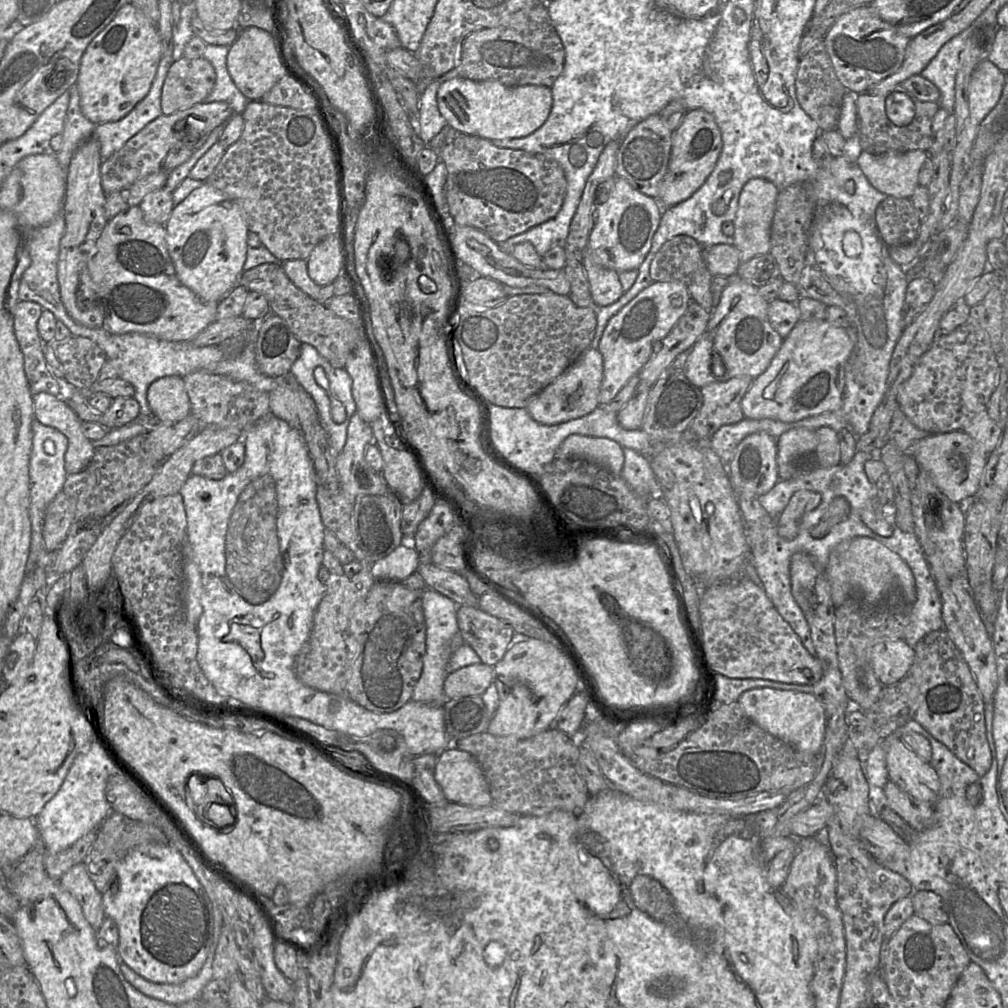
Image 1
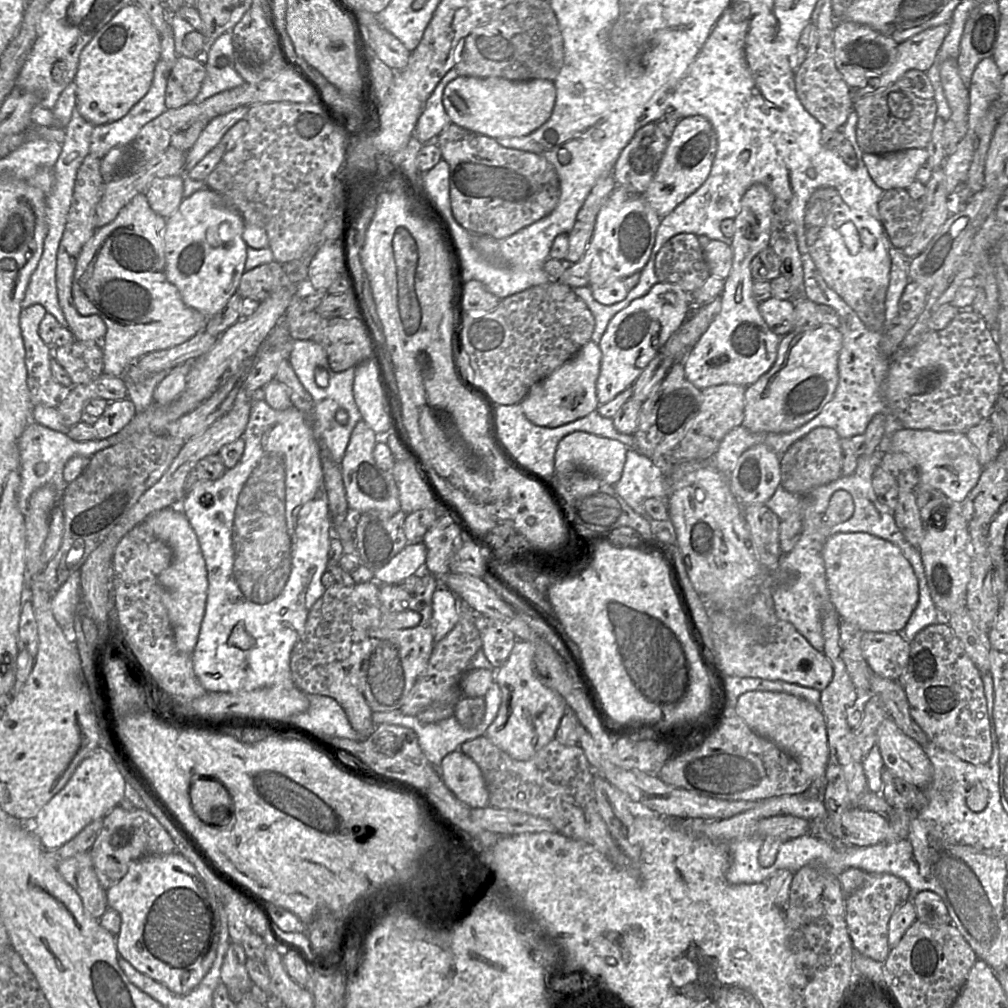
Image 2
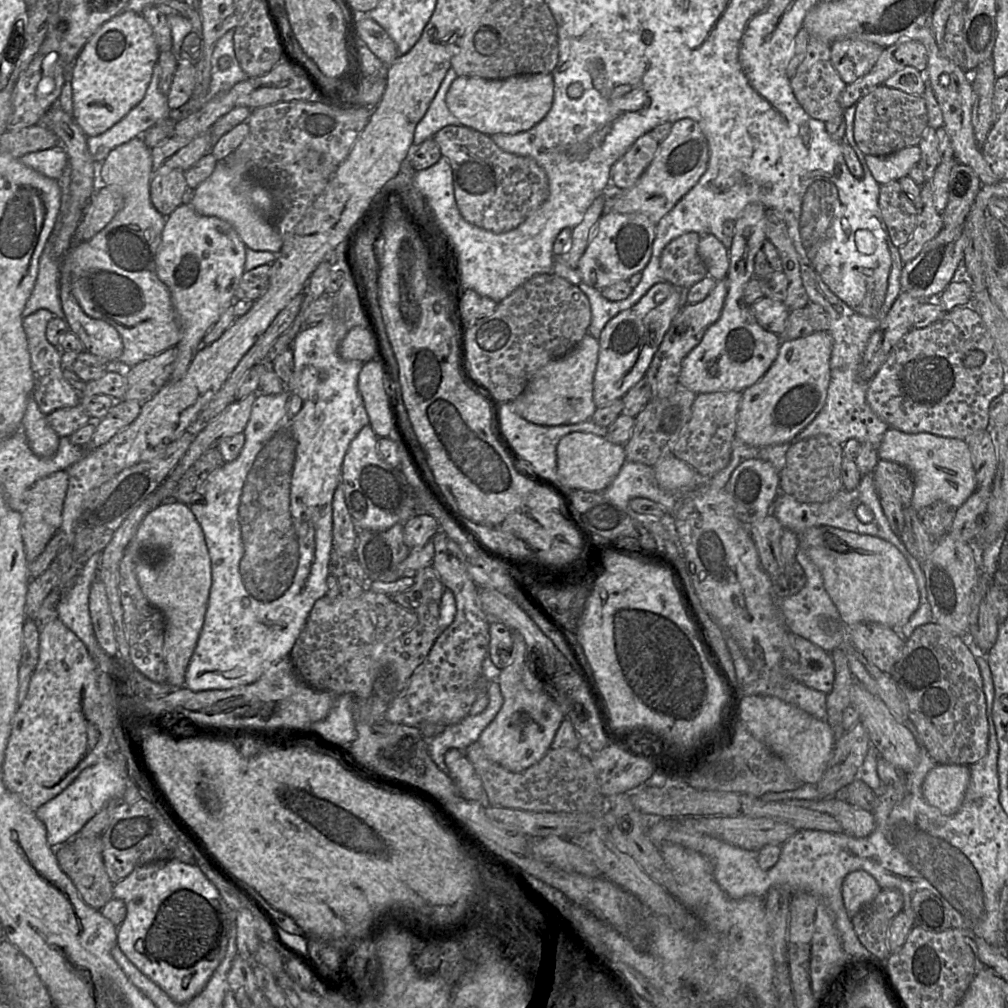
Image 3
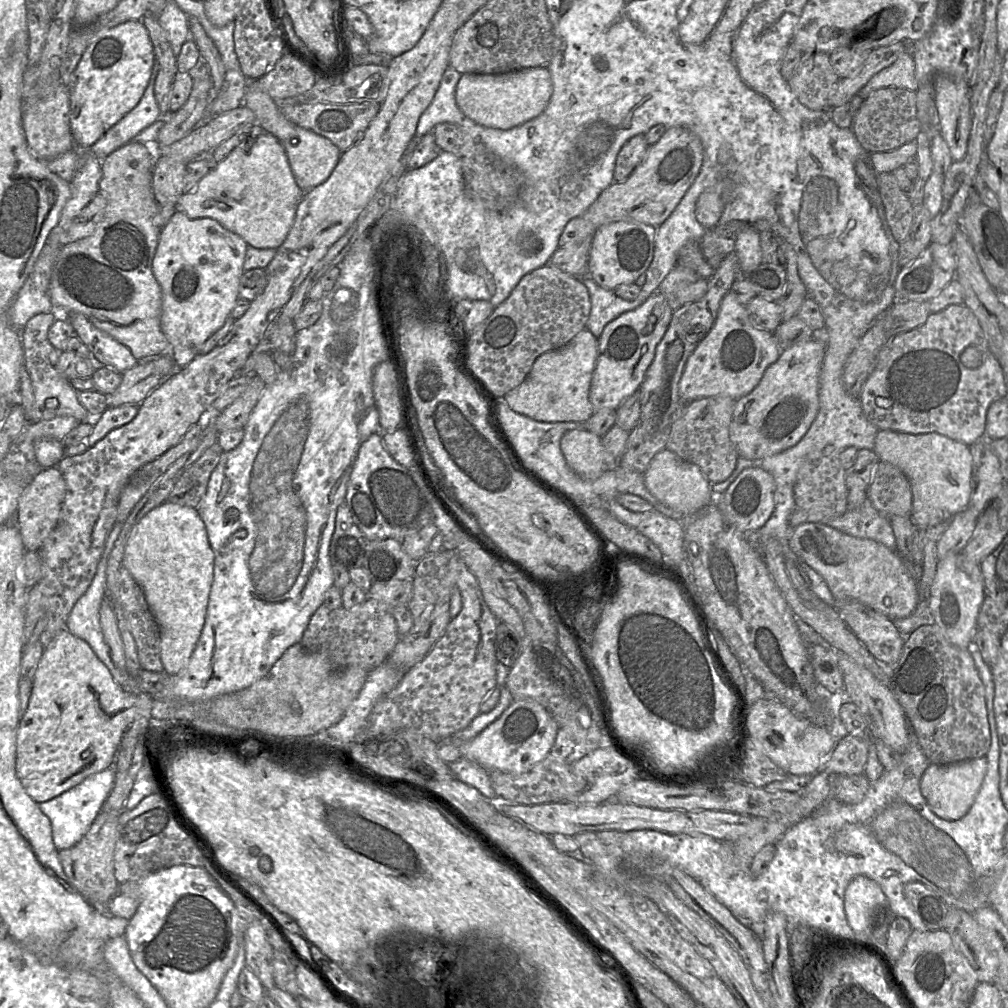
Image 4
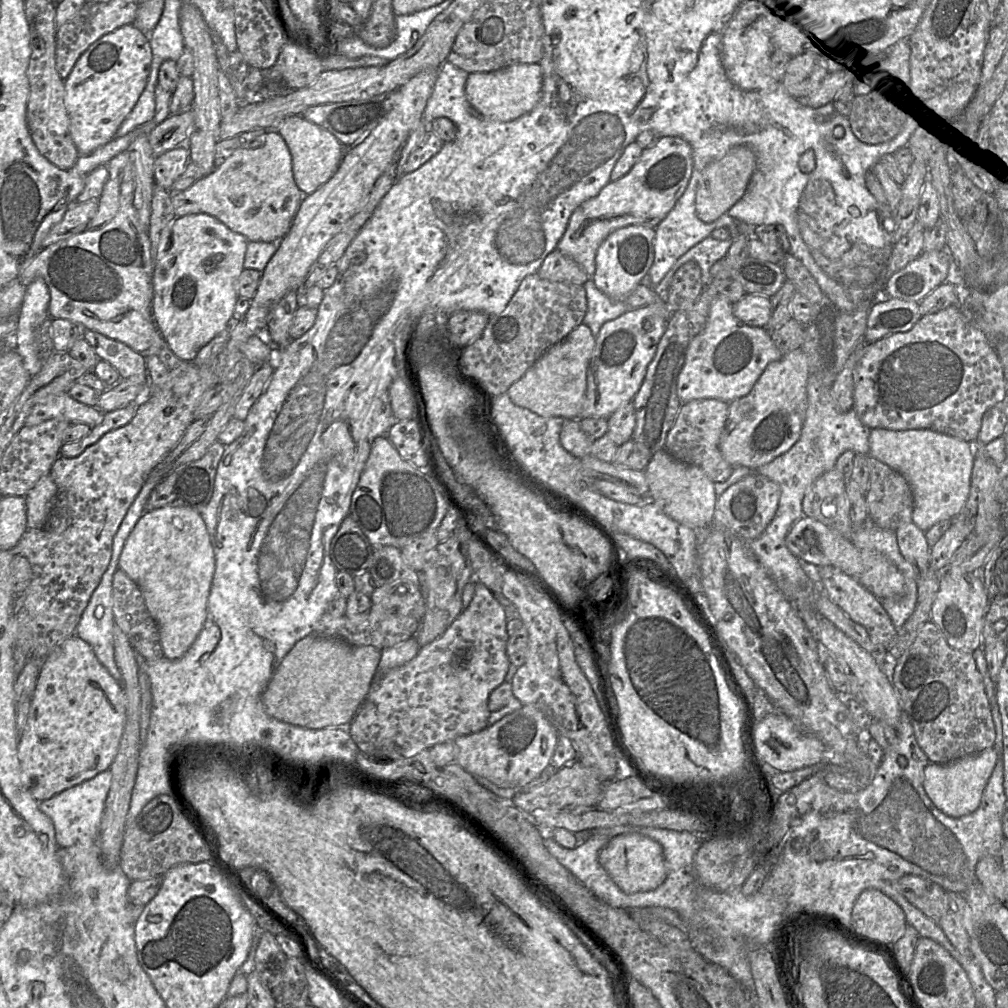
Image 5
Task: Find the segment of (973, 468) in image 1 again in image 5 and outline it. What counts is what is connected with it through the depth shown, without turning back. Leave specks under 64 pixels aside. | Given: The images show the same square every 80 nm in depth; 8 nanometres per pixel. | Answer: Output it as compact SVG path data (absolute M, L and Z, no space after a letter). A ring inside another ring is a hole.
M871 429L872 457L899 472L909 483L914 509L912 522L923 532L941 521L952 521L964 508L971 488L974 444L930 429L894 431Z

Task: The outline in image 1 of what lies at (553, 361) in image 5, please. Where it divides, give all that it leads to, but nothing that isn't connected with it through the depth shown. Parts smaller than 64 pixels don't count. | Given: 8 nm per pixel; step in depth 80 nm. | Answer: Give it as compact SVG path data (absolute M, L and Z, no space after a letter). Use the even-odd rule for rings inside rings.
M587 348L552 383L530 399L526 409L530 416L543 425L555 425L583 417L599 404L599 392L603 379L603 356L598 349Z

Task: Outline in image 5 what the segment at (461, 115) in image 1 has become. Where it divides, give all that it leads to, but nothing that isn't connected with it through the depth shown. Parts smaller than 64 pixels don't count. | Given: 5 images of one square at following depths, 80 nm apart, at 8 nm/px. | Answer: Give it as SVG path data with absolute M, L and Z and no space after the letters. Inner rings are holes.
M518 63L491 72L469 73L465 93L480 114L501 122L515 120L534 109L542 91L542 68L539 63Z

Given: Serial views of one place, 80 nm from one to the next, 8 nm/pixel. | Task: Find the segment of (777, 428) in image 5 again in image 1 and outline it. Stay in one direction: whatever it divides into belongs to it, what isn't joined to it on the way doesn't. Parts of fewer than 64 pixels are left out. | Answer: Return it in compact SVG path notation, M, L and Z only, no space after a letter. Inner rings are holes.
M825 319L800 320L783 339L768 368L757 376L741 400L746 418L770 418L796 422L842 407L845 387L845 365L853 342L845 328Z

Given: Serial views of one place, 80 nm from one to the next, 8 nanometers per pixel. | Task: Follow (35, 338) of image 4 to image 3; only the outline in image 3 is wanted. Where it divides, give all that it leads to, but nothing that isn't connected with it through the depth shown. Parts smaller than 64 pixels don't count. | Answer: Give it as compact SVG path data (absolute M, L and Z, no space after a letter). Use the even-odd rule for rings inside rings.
M40 309L22 320L33 375L32 397L41 413L45 416L61 408L74 407L81 402L81 395L69 385L63 376L64 368L61 365L61 350L51 345L45 336L47 324L53 317L54 315L48 310Z

